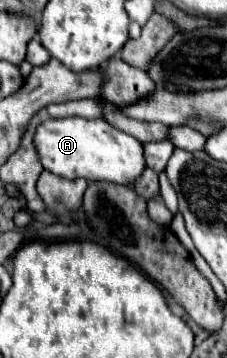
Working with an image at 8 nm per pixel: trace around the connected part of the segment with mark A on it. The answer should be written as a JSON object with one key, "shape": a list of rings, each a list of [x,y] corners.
{"shape":[[[48,119],[36,129],[34,147],[42,167],[64,179],[84,177],[86,181],[112,181],[132,185],[140,177],[140,171],[146,167],[140,141],[124,131],[116,131],[104,119]]]}

